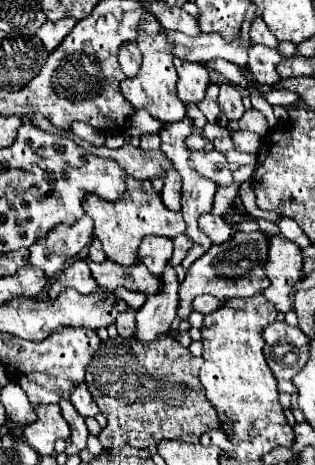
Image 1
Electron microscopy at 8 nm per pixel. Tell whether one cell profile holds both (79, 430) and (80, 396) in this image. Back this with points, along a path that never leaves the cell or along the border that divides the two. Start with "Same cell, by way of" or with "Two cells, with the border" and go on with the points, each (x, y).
Two cells, with the border (69, 399), (70, 402), (72, 402), (72, 404), (74, 405), (74, 408), (85, 419)

